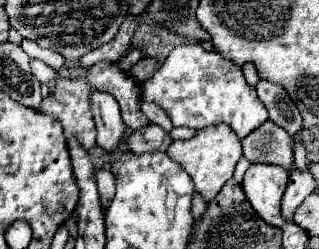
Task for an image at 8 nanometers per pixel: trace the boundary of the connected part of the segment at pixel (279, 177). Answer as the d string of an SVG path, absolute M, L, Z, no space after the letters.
M251 165L243 177L243 191L251 207L265 219L265 223L281 229L289 225L279 211L287 179L289 171L279 165Z

